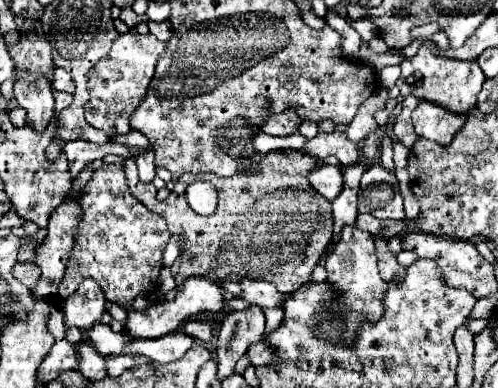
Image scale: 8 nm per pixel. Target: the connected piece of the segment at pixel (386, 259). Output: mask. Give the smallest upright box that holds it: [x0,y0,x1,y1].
[373,236,407,282]

